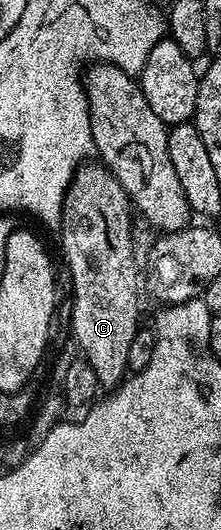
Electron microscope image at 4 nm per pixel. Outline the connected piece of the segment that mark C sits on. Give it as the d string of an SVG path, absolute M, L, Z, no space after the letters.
M89 160L78 166L69 181L61 205L61 250L69 265L69 278L73 281L73 338L82 350L84 361L91 364L98 383L112 392L127 377L127 352L139 328L137 322L137 254L133 251L133 222L129 219L131 203L119 180L100 161Z

